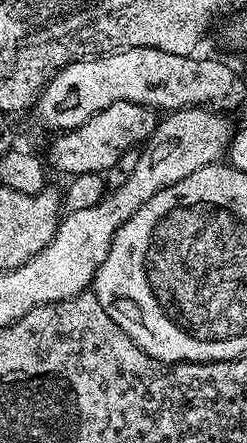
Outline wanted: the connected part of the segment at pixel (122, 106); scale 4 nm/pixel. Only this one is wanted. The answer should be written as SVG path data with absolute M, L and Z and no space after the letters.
M115 102L107 106L107 110L99 110L87 122L83 122L78 128L62 131L53 140L49 148L48 163L58 168L61 172L69 172L70 177L88 172L108 173L119 158L128 148L136 148L144 145L150 134L157 128L158 117L154 109L144 108L142 104L135 102Z

